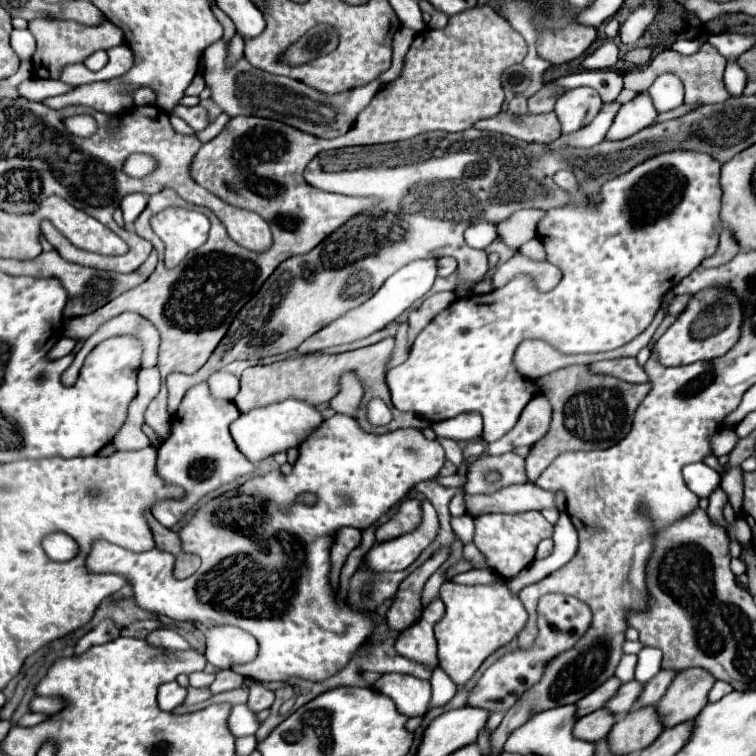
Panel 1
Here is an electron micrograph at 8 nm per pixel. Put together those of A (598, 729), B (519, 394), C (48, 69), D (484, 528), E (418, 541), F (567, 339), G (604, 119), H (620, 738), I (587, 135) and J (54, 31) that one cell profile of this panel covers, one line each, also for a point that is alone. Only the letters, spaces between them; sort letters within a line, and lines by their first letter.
A
B F
C J
D
E
G I
H

